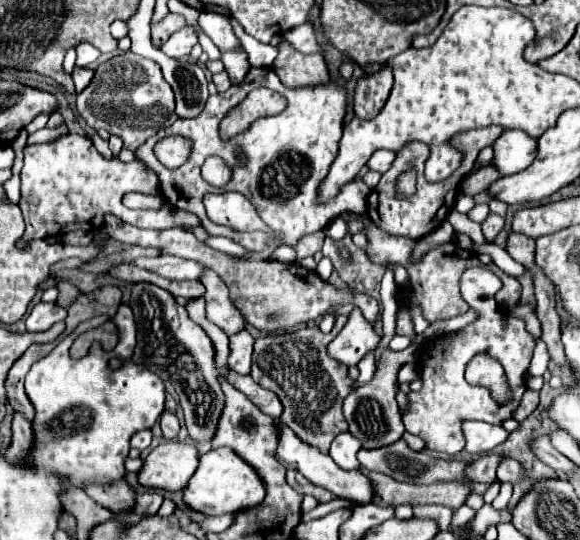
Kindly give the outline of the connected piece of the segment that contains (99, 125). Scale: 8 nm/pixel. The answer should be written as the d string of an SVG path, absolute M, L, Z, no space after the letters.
M131 51L111 57L97 67L89 87L77 95L77 111L95 131L107 129L109 133L119 135L123 145L131 151L177 119L171 85L163 79L161 67Z

